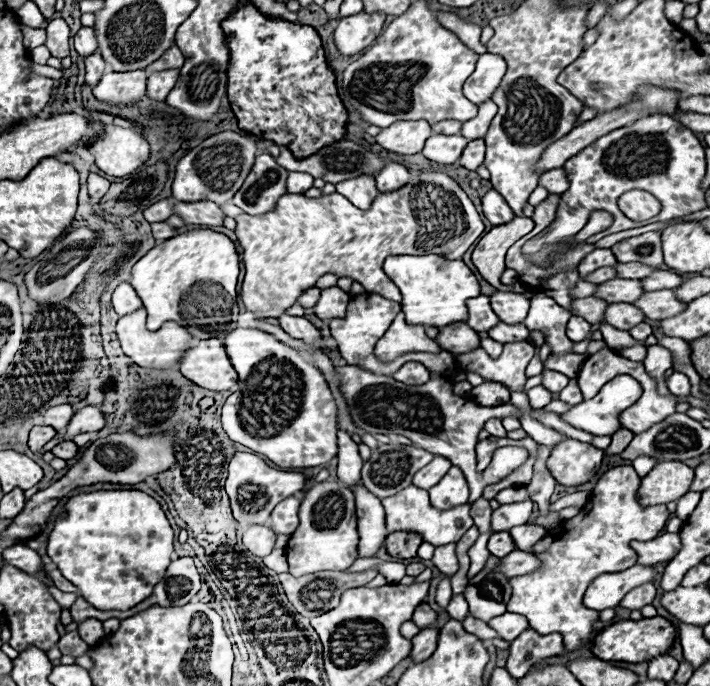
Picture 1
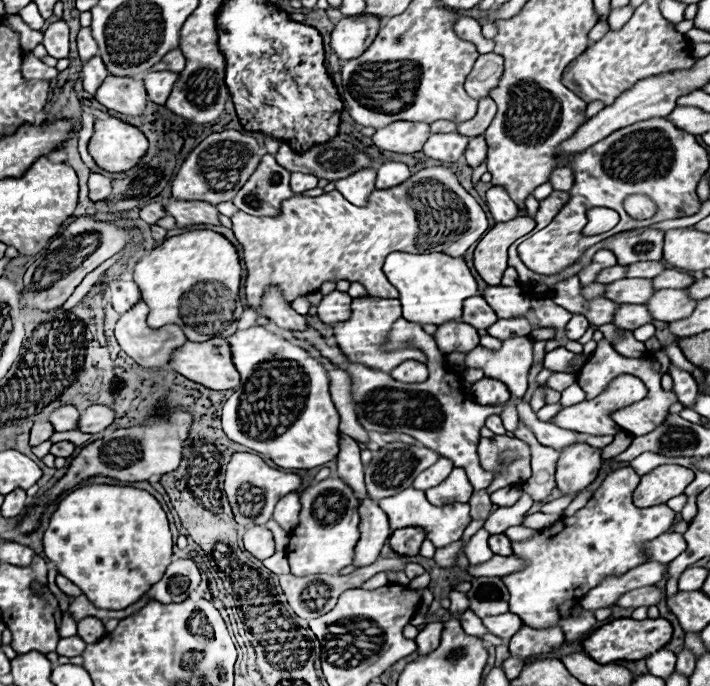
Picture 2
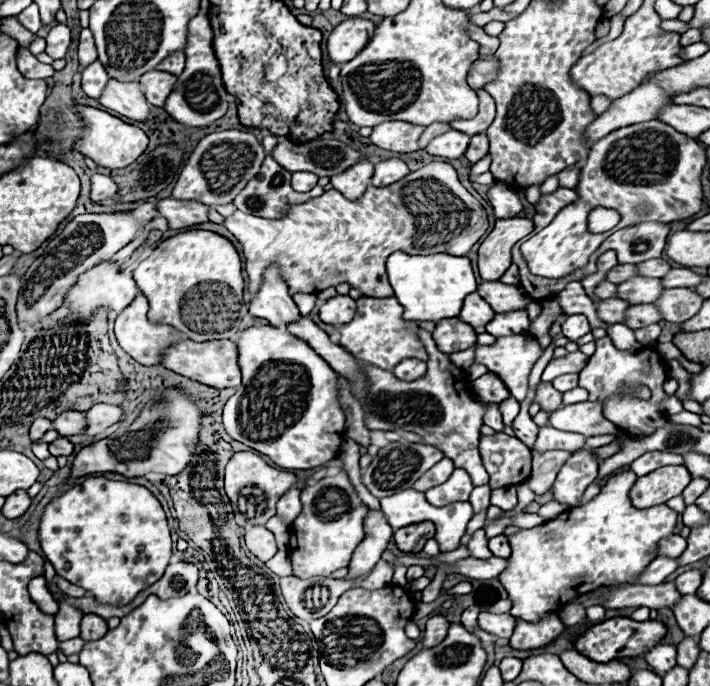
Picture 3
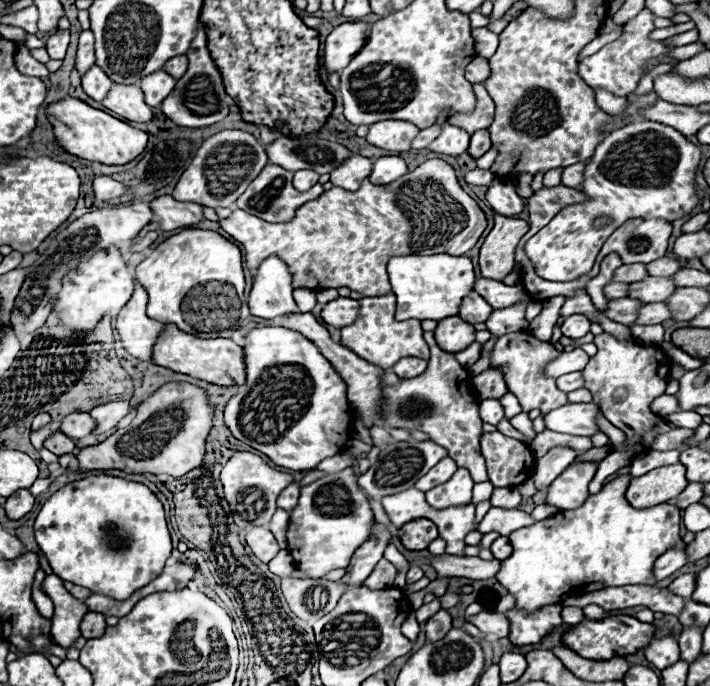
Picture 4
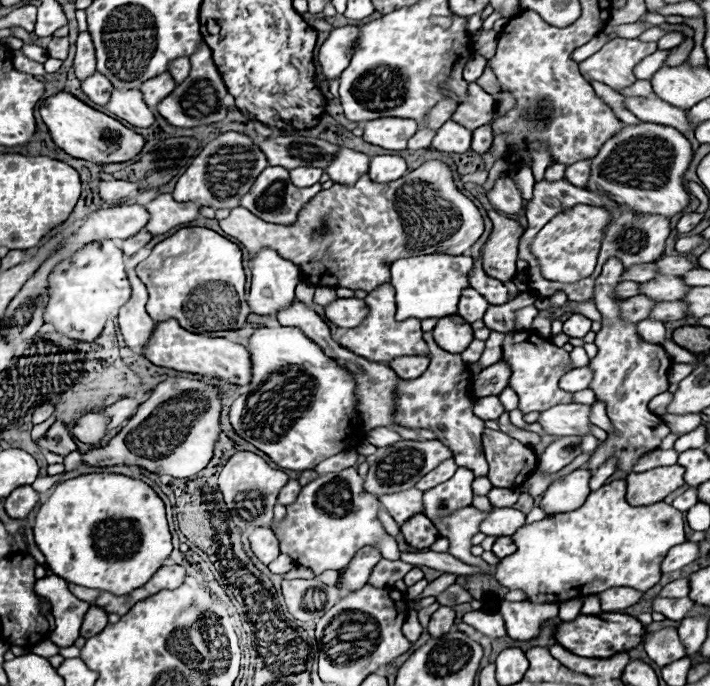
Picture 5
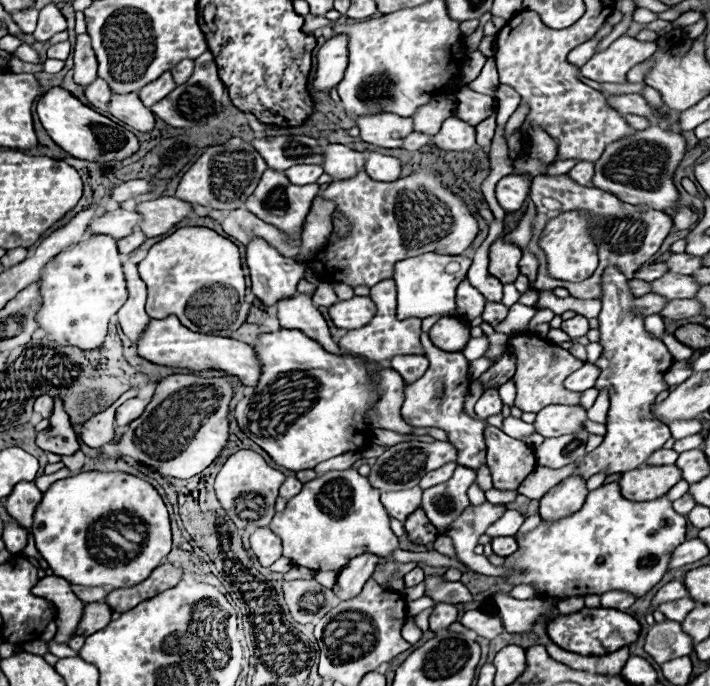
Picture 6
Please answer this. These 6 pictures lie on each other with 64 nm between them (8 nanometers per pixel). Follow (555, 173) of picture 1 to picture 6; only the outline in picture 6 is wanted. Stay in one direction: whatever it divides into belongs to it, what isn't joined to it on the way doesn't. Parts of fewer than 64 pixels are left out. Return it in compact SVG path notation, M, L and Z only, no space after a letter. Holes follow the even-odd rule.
M586 160L578 162L578 164L568 172L568 176L570 176L572 180L576 180L578 184L582 184L582 186L592 184L592 178L594 178L594 162L586 162Z

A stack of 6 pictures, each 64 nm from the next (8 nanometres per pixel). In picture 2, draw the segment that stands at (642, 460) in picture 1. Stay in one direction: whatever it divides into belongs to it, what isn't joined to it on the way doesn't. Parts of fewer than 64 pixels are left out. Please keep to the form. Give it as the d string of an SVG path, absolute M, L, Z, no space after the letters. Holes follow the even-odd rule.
M648 452L648 454L640 454L638 458L634 458L634 462L630 462L630 466L640 476L652 472L654 468L658 468L662 464L680 464L680 466L690 468L692 466L692 458L670 458L670 456L660 456L656 452Z

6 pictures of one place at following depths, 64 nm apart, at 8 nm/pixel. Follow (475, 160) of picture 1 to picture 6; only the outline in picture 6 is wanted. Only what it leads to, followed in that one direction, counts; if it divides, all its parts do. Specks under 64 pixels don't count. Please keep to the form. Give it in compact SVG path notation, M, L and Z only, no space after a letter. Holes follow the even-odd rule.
M492 112L486 120L482 120L476 126L476 142L478 142L478 146L482 146L482 148L490 146L492 136L494 136L494 128L496 128L496 112Z

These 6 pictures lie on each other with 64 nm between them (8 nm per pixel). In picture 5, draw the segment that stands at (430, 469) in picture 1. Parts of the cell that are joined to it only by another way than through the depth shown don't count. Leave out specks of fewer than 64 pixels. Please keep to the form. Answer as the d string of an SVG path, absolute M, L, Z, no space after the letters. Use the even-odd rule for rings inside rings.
M446 460L446 462L442 462L442 466L434 468L430 474L426 474L426 476L416 484L416 488L420 488L420 490L430 490L430 486L438 486L438 484L446 482L448 478L452 478L452 474L454 474L456 468L458 468L458 466L454 464L454 460Z

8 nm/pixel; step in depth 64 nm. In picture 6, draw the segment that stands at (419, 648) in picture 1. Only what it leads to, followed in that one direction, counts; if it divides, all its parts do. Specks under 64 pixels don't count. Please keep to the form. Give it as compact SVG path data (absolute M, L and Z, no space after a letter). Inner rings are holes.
M438 602L438 604L434 604L434 610L430 614L430 630L436 632L440 628L448 628L452 622L456 622L456 618L458 618L456 604Z

